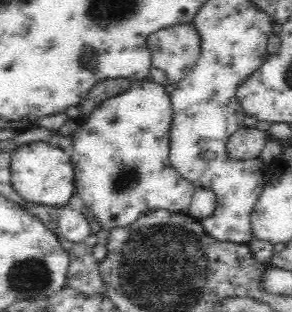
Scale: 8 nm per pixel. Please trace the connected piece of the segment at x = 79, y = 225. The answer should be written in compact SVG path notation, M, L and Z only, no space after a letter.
M75 199L58 208L57 234L66 241L82 243L90 235L90 225L83 215L82 202Z

